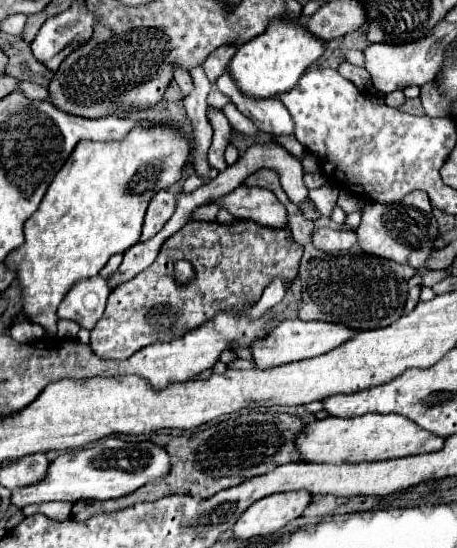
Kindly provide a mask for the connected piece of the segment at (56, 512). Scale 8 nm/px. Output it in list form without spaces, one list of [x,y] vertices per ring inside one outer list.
[[[50,501],[50,503],[27,505],[22,512],[25,516],[44,513],[46,517],[50,517],[54,521],[66,521],[66,519],[70,519],[70,509],[72,509],[72,503],[68,503],[68,501]]]

